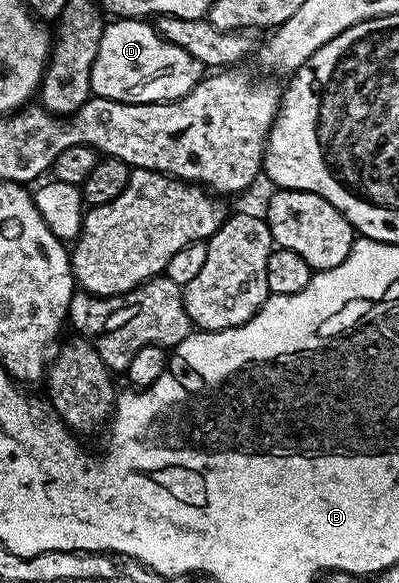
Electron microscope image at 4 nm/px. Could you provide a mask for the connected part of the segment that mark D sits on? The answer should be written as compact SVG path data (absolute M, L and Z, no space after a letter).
M118 18L110 23L103 27L96 50L96 62L90 75L90 91L94 96L121 104L165 104L168 100L179 100L181 96L187 96L203 79L203 64L192 58L188 50L180 50L178 44L165 40L153 23L142 18Z

